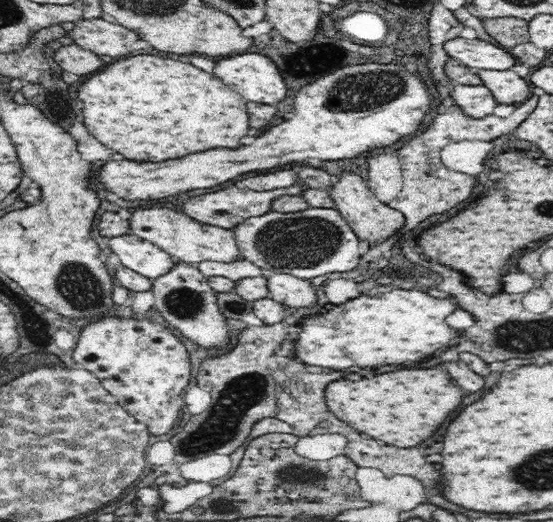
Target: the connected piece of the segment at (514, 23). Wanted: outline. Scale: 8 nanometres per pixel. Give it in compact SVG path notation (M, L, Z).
M515 17L484 19L487 34L490 34L501 47L512 49L514 46L530 41L528 21Z

